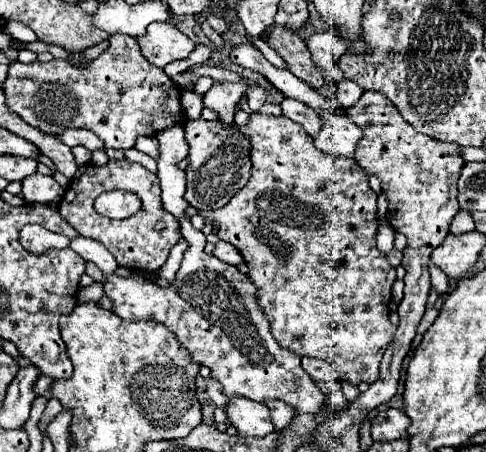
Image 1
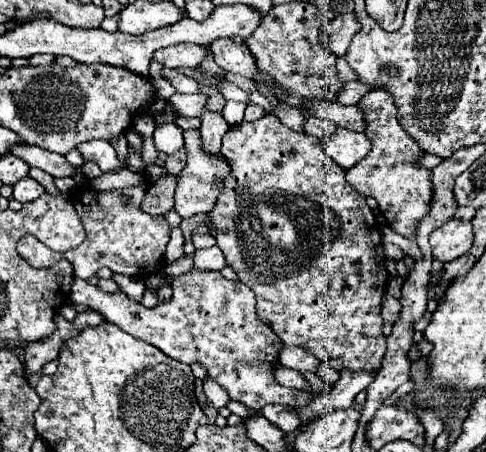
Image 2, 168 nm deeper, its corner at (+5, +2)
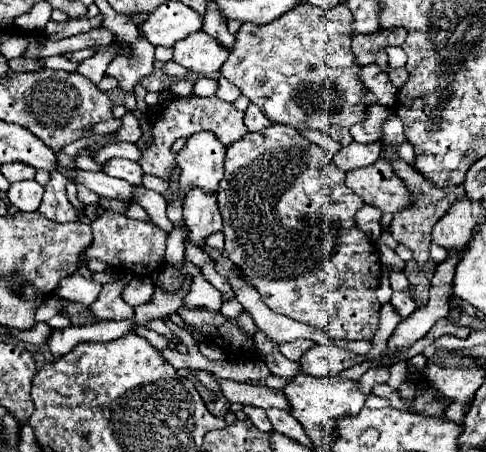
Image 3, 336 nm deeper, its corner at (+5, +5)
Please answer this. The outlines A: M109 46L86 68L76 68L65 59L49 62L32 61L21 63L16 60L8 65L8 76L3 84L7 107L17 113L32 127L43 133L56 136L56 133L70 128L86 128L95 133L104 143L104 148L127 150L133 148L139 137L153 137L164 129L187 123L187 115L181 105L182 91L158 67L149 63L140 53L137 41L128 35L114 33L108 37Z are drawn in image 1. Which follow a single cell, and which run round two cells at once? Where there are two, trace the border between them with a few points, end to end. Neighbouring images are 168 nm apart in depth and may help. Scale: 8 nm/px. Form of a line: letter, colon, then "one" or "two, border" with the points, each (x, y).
A: one

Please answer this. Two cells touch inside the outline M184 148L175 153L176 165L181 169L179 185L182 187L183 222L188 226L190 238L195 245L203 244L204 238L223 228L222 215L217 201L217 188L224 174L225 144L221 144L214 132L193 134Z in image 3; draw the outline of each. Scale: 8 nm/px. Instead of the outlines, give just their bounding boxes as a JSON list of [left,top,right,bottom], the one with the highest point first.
[[175,131,225,193],[182,187,223,245]]

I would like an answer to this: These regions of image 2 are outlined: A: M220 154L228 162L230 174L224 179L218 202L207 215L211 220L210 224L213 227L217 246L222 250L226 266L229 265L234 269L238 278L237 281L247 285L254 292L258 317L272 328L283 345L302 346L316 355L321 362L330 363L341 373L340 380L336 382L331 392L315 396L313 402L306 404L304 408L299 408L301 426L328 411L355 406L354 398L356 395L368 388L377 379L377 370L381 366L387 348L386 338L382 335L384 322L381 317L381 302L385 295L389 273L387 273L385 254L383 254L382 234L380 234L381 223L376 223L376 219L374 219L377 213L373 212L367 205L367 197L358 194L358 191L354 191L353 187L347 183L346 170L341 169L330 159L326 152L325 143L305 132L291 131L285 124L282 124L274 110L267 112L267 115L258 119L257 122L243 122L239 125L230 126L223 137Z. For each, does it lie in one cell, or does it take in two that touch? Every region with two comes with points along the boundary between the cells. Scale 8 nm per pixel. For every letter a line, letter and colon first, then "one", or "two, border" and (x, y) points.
A: two, border (339, 371), (341, 369), (376, 371)

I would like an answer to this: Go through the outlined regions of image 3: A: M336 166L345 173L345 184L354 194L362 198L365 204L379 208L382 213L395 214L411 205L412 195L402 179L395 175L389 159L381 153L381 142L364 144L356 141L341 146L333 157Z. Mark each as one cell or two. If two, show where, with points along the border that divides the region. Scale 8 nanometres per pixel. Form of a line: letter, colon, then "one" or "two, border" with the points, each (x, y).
A: two, border (381, 156), (368, 166), (357, 167), (345, 173)

